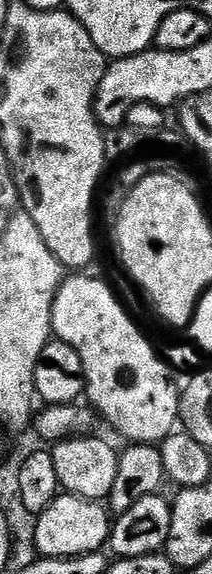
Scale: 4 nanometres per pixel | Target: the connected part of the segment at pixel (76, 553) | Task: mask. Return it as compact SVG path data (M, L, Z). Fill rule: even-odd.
M61 492L37 517L36 546L40 558L81 558L109 545L113 519L103 501Z

